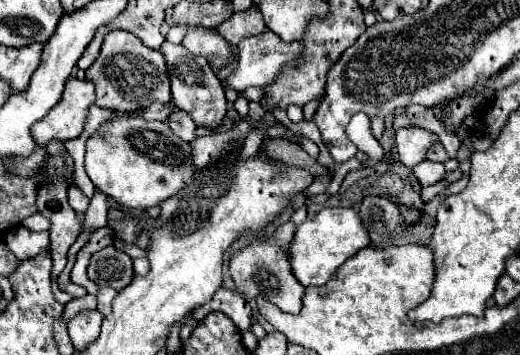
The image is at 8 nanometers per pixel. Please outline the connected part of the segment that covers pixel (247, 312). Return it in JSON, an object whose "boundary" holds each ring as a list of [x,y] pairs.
{"boundary":[[[219,289],[215,293],[215,297],[211,297],[211,301],[207,305],[201,305],[199,309],[195,309],[195,313],[191,317],[193,319],[203,319],[209,311],[225,313],[241,333],[251,329],[251,307],[237,291]]]}

